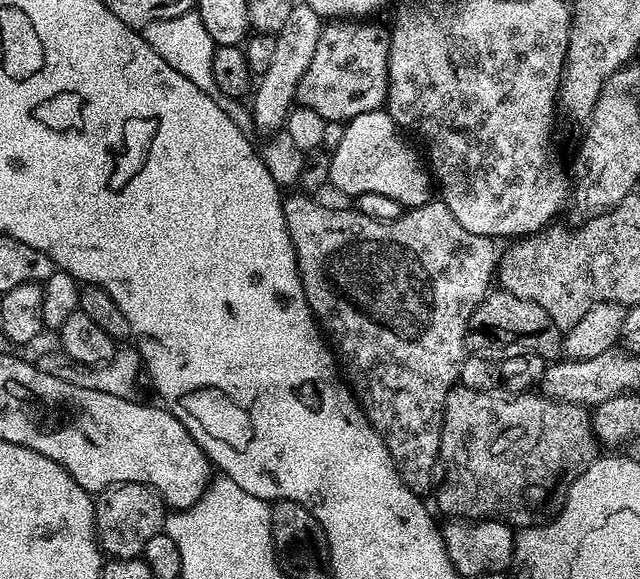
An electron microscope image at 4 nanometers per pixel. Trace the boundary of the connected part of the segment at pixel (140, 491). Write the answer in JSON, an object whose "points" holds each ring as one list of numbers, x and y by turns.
{"points":[[129,481,111,485,103,489,101,493,95,494,94,504,96,506,96,540,101,550,109,558,139,558,144,552,146,543,150,543,150,539,154,539,154,535,158,535,164,528,166,520,164,498,148,485,139,485,138,483,130,483]]}

